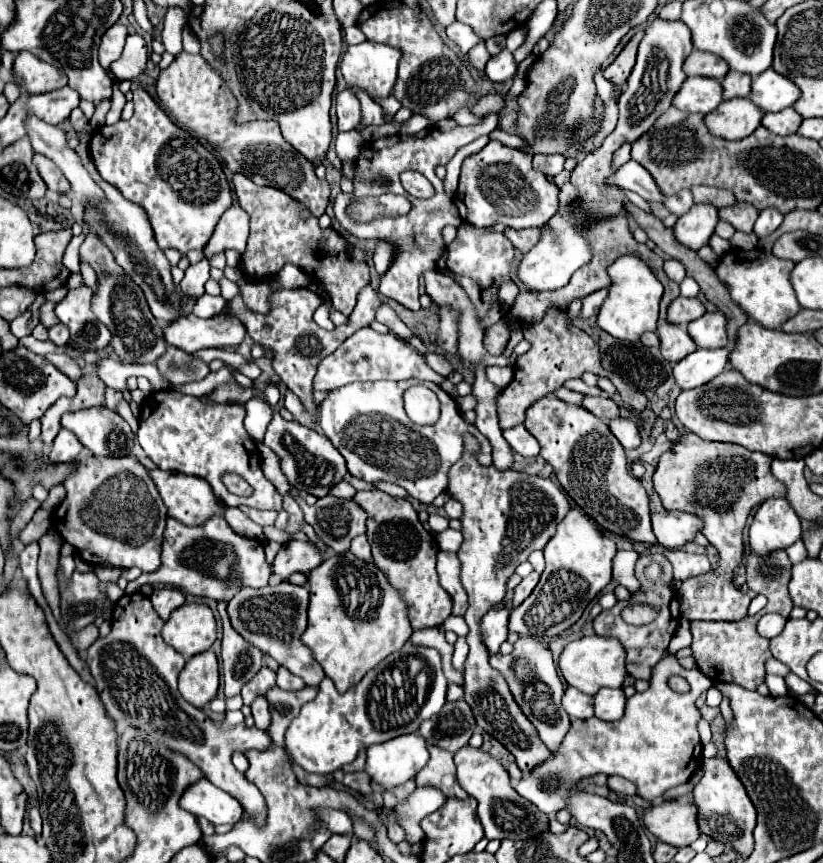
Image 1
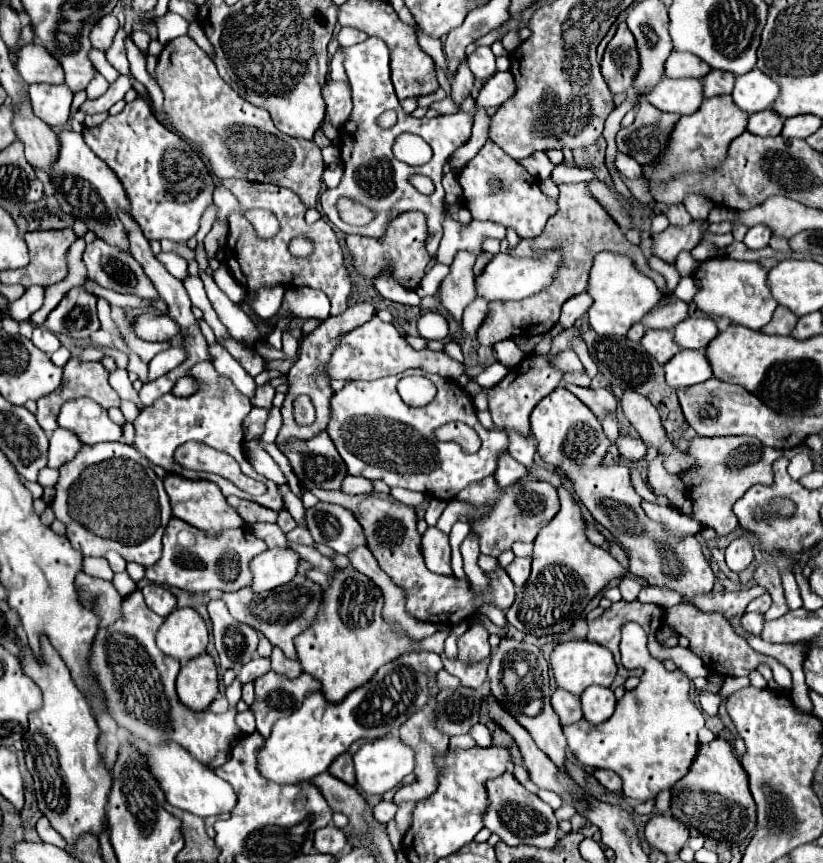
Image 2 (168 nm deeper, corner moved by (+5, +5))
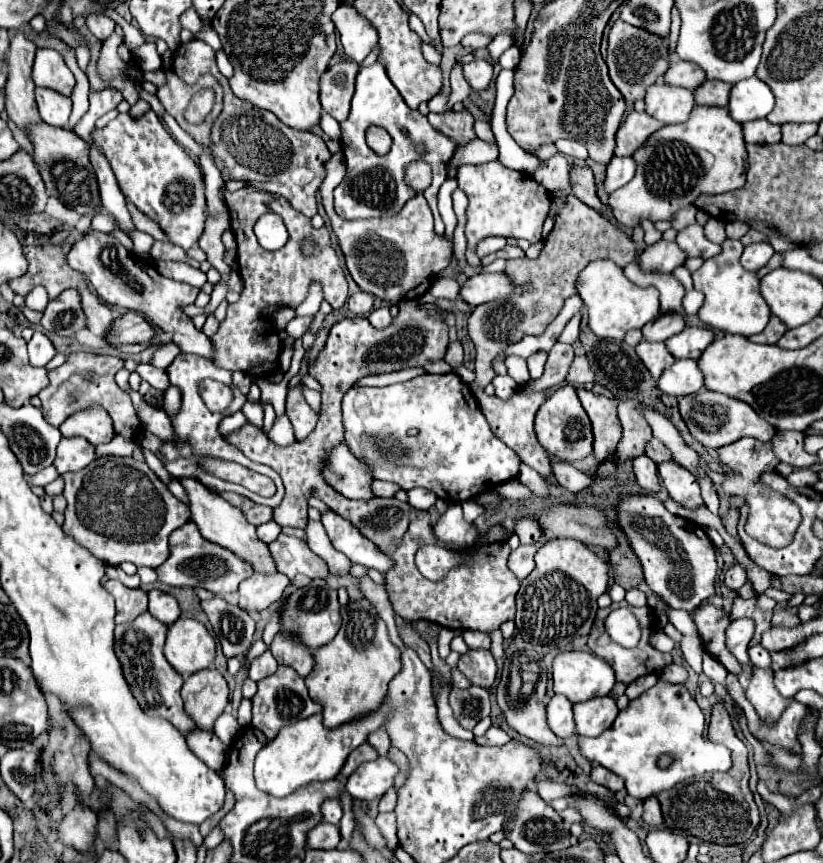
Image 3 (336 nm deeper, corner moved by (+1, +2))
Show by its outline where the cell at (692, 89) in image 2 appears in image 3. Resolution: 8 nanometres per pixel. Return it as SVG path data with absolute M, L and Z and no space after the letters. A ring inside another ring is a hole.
M666 82L652 84L644 100L646 100L646 112L664 124L686 122L692 108L696 106L692 90L668 86Z

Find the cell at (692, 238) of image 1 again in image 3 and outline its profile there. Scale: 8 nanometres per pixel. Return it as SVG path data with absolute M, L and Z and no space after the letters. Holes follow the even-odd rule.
M660 240L652 246L648 246L640 256L640 266L644 270L662 270L672 272L674 268L682 266L686 260L686 252L676 244L668 240Z

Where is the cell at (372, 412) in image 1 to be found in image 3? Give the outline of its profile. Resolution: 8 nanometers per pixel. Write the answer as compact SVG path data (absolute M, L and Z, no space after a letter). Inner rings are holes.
M454 372L442 376L422 374L386 388L350 388L342 400L342 414L344 442L350 452L368 466L372 478L394 482L402 490L420 486L448 504L462 504L480 492L490 492L498 484L518 476L518 454L492 434L470 386Z

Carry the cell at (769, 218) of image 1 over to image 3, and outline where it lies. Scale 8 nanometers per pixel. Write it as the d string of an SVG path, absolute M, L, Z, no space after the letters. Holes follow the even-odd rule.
M754 242L754 244L748 244L742 252L742 266L750 272L756 272L760 270L768 260L770 256L774 254L774 248L768 244L768 242Z

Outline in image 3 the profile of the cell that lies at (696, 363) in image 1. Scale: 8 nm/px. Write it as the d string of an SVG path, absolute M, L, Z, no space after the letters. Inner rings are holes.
M676 360L658 380L658 388L670 396L694 394L704 386L704 374L696 360Z

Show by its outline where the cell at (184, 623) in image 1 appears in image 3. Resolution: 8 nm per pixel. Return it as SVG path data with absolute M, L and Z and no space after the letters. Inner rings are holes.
M178 618L168 628L164 656L184 678L208 668L214 662L214 650L214 638L198 620Z

